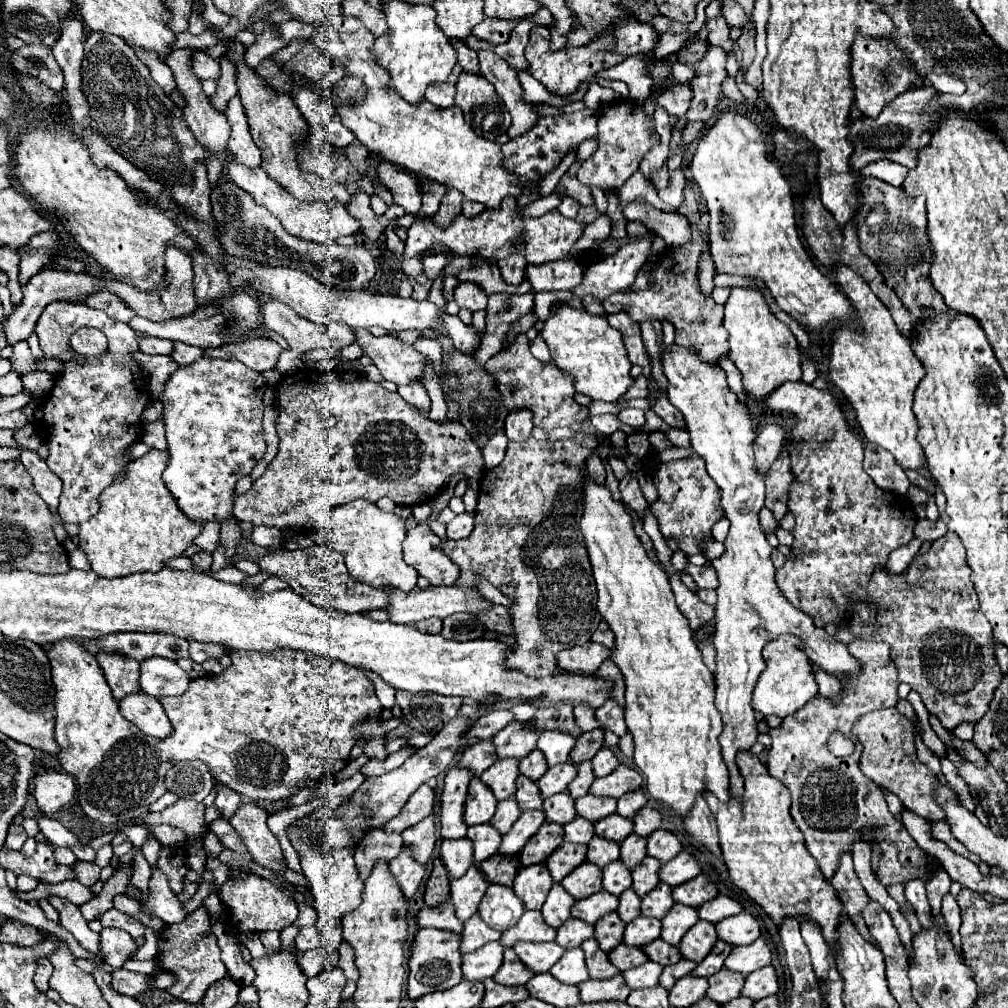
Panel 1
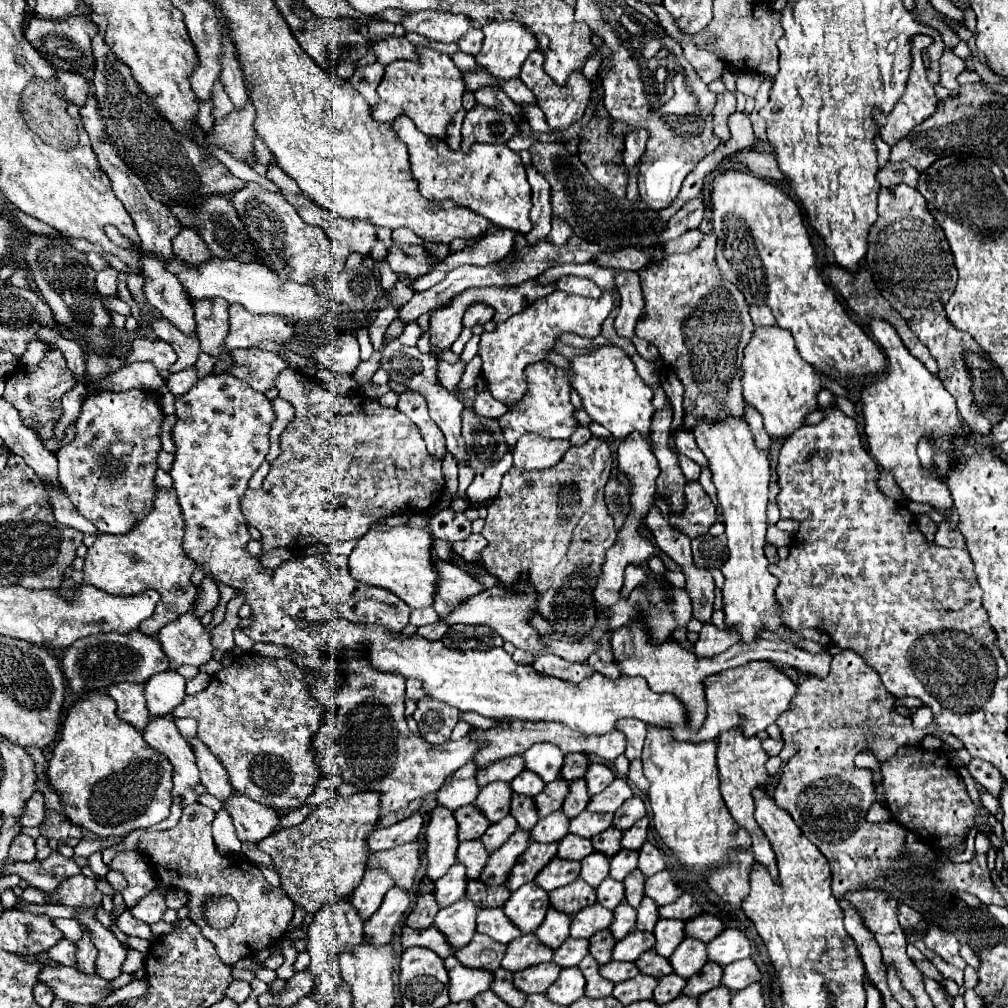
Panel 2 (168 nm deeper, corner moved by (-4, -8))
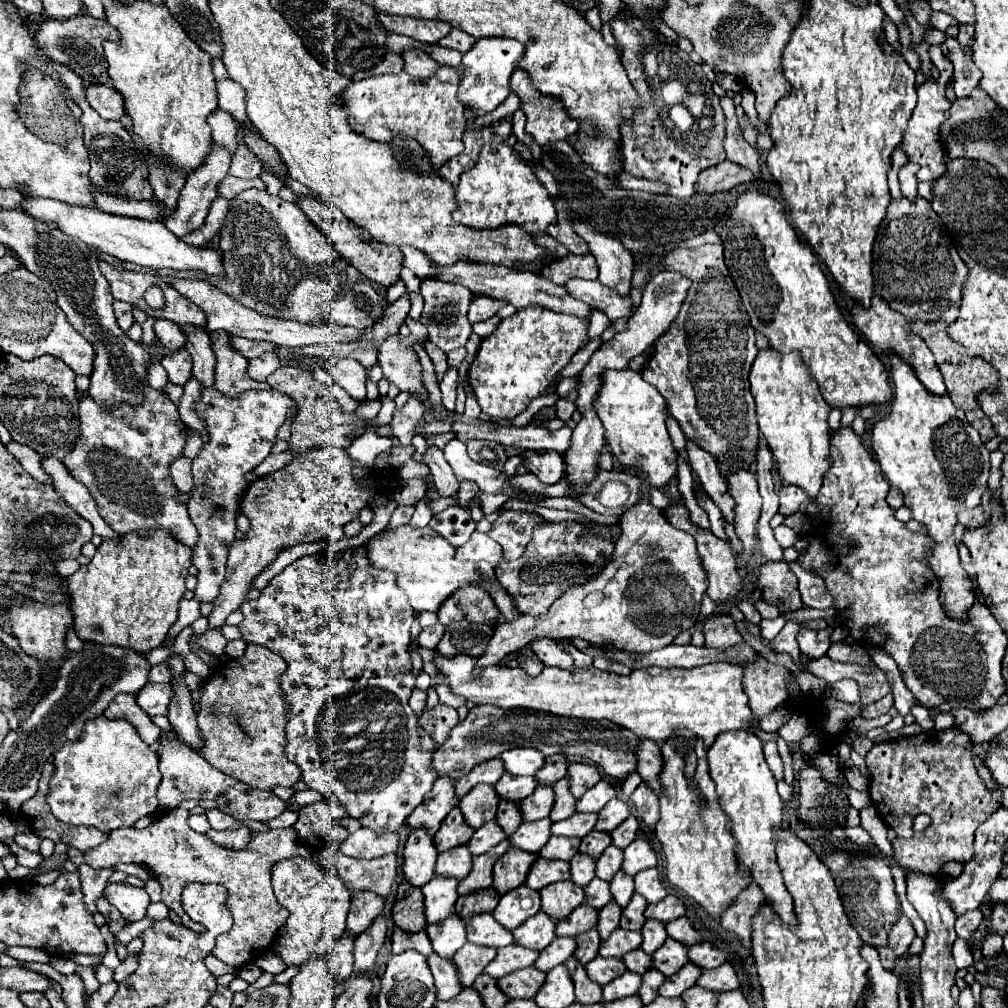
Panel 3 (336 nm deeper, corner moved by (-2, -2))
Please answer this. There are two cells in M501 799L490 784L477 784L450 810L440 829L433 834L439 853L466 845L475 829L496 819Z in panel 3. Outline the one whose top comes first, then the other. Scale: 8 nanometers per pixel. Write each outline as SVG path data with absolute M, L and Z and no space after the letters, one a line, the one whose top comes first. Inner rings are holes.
M477 784L458 803L458 808L464 815L464 820L473 829L480 828L496 819L501 799L490 784Z
M458 806L450 810L442 821L440 829L433 834L434 846L439 853L454 849L456 846L466 845L475 829L464 820L464 815Z

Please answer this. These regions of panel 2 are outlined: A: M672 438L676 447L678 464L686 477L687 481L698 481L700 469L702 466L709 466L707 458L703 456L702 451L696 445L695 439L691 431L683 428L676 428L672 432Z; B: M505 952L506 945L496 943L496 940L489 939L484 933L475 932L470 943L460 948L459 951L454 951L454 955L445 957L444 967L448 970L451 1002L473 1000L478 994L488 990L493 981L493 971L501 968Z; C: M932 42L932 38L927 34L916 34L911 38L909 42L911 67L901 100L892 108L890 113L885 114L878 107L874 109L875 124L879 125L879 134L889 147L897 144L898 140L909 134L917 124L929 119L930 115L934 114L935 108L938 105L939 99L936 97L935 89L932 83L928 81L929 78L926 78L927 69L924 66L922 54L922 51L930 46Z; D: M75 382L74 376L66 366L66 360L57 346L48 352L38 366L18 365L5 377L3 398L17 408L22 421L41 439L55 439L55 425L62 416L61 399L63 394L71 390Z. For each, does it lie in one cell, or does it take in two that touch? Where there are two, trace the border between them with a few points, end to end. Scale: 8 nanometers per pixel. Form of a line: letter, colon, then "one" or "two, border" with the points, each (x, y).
A: two, border (677, 454), (685, 454), (701, 466)
B: two, border (453, 955), (465, 966), (492, 971)
C: one
D: one

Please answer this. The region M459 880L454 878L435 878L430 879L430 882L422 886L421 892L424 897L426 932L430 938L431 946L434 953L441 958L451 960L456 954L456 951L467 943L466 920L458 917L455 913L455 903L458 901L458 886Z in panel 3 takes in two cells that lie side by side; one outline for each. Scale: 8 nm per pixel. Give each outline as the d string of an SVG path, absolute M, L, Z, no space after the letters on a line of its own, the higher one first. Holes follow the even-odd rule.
M435 876L422 886L426 927L436 925L455 913L455 903L459 897L458 882L454 878Z
M456 913L436 925L425 927L434 953L441 958L451 960L456 951L467 943L466 920Z

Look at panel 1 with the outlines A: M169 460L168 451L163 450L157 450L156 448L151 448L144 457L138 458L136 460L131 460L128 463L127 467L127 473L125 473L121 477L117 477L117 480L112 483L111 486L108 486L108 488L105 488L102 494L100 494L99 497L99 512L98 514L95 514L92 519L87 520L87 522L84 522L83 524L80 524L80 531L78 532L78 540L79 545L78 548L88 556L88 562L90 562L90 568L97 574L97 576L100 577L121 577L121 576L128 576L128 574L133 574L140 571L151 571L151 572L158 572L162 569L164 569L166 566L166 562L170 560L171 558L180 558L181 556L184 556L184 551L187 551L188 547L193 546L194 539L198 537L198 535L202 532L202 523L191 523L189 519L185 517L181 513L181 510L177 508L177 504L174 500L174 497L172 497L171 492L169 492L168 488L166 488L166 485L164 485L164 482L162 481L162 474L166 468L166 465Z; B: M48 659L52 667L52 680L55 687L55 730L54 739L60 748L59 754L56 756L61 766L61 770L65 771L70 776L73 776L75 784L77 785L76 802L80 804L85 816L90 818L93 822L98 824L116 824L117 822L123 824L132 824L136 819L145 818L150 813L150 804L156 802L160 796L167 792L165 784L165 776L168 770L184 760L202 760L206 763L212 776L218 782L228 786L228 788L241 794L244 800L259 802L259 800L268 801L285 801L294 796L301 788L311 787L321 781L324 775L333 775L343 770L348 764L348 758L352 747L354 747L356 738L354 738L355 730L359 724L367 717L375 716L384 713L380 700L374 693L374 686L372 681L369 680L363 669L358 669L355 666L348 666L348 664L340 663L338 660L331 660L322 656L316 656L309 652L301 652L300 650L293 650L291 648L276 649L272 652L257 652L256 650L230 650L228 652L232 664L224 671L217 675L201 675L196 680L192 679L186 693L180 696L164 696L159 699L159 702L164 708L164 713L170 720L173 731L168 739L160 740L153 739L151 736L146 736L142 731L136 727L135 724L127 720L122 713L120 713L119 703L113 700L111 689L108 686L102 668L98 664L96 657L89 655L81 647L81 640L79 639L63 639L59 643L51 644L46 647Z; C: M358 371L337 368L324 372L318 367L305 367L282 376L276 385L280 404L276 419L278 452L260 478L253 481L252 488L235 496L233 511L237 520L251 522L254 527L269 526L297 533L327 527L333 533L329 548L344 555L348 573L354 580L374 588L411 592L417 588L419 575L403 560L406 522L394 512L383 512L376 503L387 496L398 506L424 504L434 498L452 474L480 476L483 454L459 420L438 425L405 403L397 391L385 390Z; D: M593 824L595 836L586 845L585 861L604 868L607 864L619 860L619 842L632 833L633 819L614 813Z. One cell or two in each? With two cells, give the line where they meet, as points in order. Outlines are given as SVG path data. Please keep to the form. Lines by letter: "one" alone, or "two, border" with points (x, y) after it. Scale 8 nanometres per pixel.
A: one
B: one
C: two, border (375, 504), (358, 498), (336, 506), (325, 516), (327, 526)
D: two, border (595, 835), (607, 839), (618, 843)

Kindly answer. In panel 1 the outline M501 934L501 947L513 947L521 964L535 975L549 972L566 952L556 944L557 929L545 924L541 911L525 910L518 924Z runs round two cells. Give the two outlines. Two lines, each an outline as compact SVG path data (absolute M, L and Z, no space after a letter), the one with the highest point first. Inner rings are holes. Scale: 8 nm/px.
M525 910L518 924L501 934L499 944L506 949L515 947L517 943L547 943L555 941L557 929L545 924L541 911Z
M555 941L547 943L517 943L513 949L518 954L521 964L524 964L535 975L549 972L550 968L566 952Z

